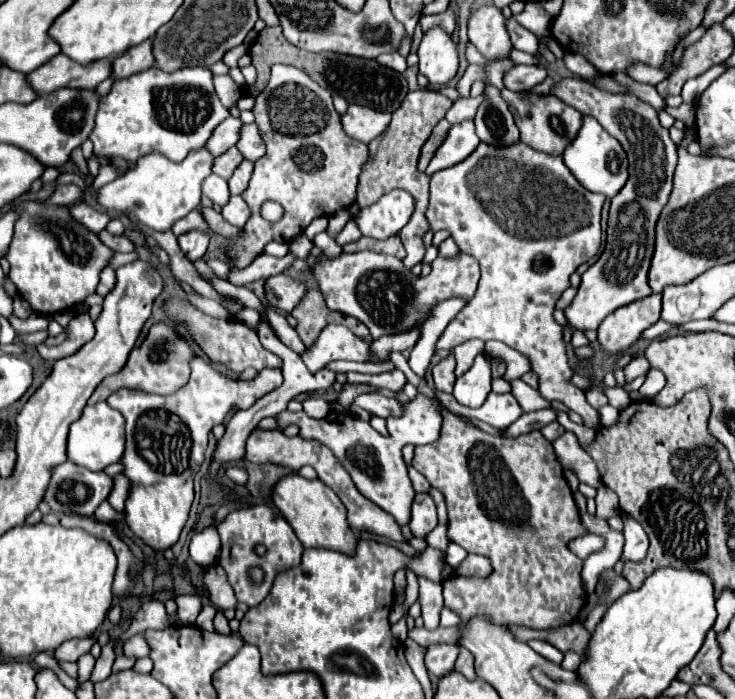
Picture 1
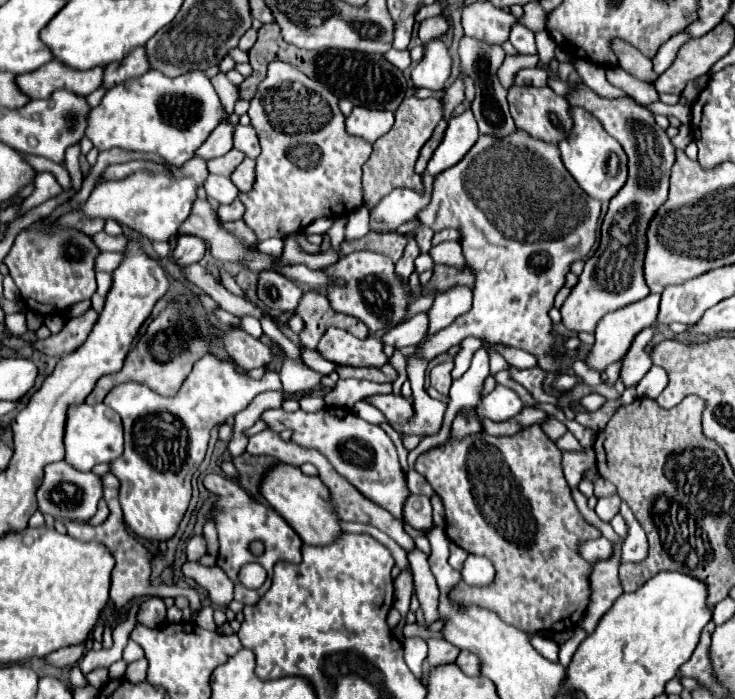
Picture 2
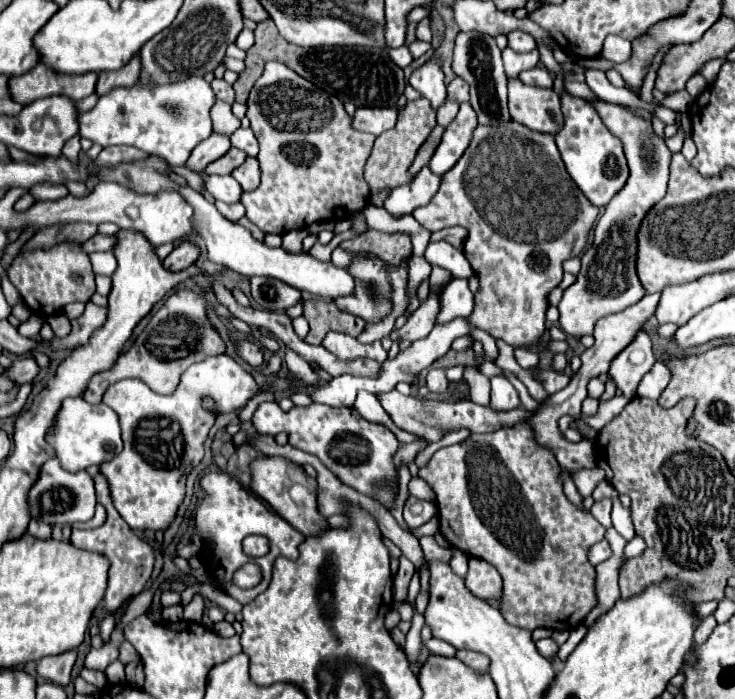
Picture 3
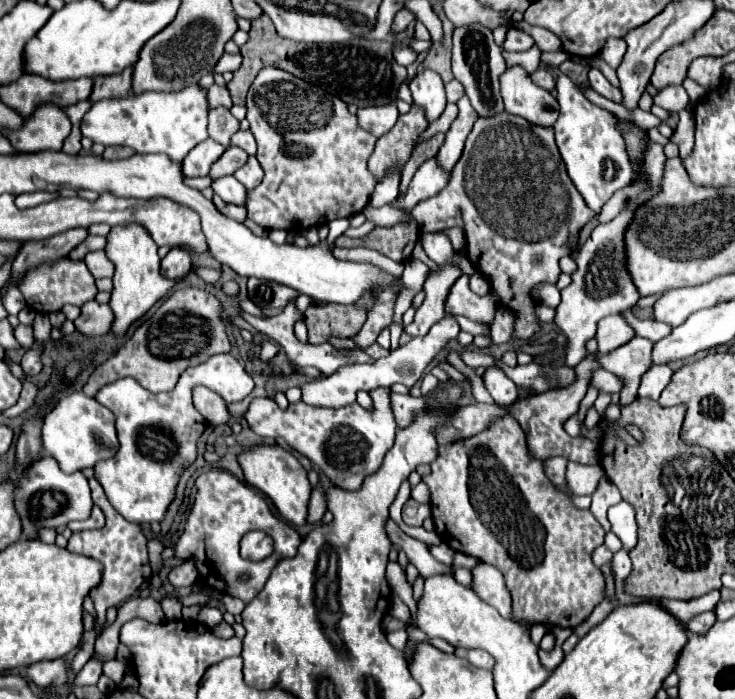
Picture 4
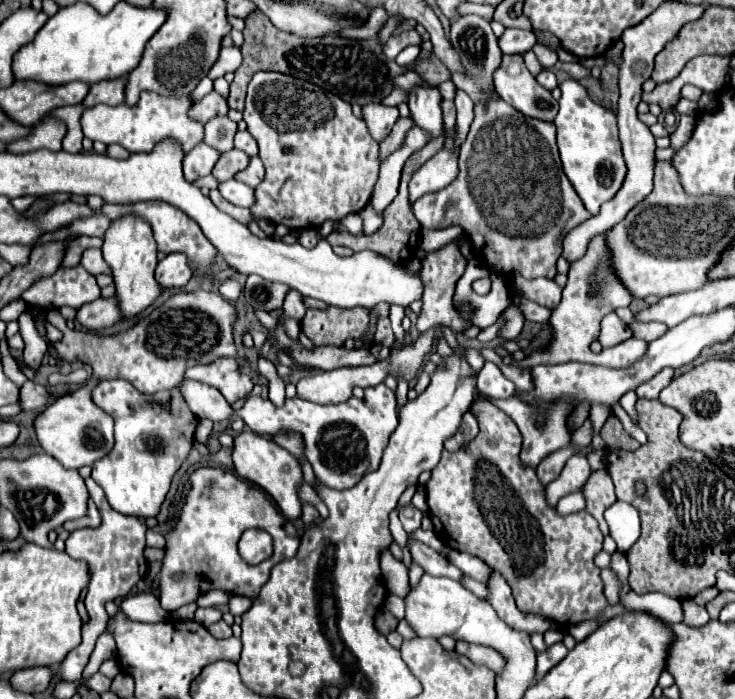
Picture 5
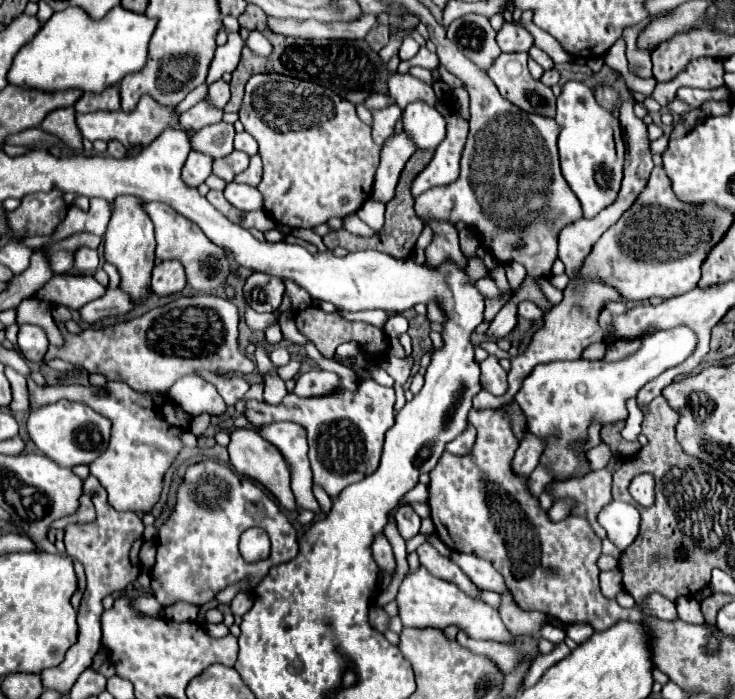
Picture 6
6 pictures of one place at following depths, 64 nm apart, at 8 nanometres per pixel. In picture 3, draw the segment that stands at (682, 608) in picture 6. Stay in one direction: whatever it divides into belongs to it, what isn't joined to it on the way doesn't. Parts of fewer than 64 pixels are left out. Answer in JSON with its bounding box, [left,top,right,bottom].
[694,616,716,644]

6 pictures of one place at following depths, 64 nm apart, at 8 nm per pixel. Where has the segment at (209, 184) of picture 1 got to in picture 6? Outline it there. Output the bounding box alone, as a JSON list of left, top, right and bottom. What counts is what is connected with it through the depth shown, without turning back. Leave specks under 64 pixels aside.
[224,182,264,212]

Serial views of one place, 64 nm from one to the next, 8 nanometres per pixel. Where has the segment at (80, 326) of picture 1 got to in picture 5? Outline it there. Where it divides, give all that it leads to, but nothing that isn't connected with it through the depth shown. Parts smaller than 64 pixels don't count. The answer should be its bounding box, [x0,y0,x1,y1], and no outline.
[78,296,122,330]

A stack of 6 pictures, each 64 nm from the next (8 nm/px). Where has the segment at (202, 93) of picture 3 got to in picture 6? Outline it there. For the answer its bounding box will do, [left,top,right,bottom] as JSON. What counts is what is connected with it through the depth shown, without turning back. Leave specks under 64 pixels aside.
[76,96,180,148]

